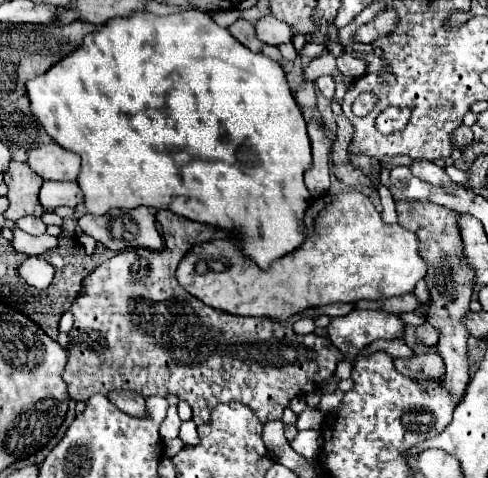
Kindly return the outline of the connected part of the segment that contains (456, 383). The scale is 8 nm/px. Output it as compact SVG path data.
M410 201L410 203L398 203L398 225L404 229L410 229L418 235L420 239L420 255L428 261L428 289L430 289L430 309L428 309L428 323L440 333L438 341L438 353L442 355L446 363L446 373L444 373L444 385L458 397L462 399L466 385L468 385L468 349L466 341L470 337L464 321L470 313L470 297L472 297L472 271L462 255L462 241L458 233L458 213L452 209L446 209L442 205L434 203L420 203L420 201Z

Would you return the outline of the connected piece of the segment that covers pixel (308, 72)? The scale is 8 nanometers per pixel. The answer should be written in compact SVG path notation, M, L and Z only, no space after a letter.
M310 61L310 65L304 67L304 79L306 79L306 81L316 81L316 79L322 77L322 75L332 75L332 77L334 77L336 71L340 71L340 69L336 67L336 63L312 63L312 61Z

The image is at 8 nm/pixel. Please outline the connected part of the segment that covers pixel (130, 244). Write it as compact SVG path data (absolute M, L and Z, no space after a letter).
M136 207L130 211L112 211L112 215L84 215L78 219L78 227L82 233L94 237L98 243L106 245L112 251L124 251L124 249L136 249L136 247L146 247L150 251L160 251L164 247L162 237L156 229L156 219L154 219L154 211L150 207Z

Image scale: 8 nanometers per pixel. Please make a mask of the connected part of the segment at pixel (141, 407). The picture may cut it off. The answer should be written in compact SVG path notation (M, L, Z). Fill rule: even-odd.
M114 391L114 393L108 395L108 399L110 399L118 409L122 409L124 413L128 413L128 415L132 415L132 417L146 417L146 415L148 415L144 397L138 395L138 393Z

